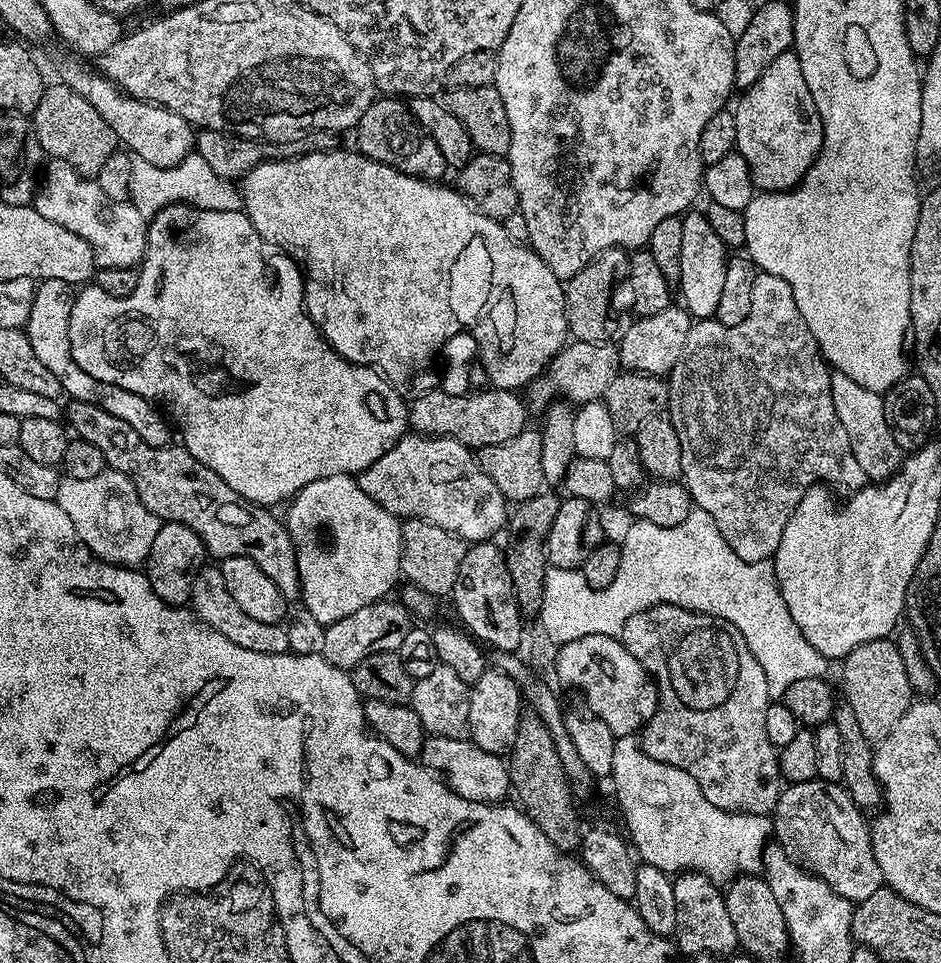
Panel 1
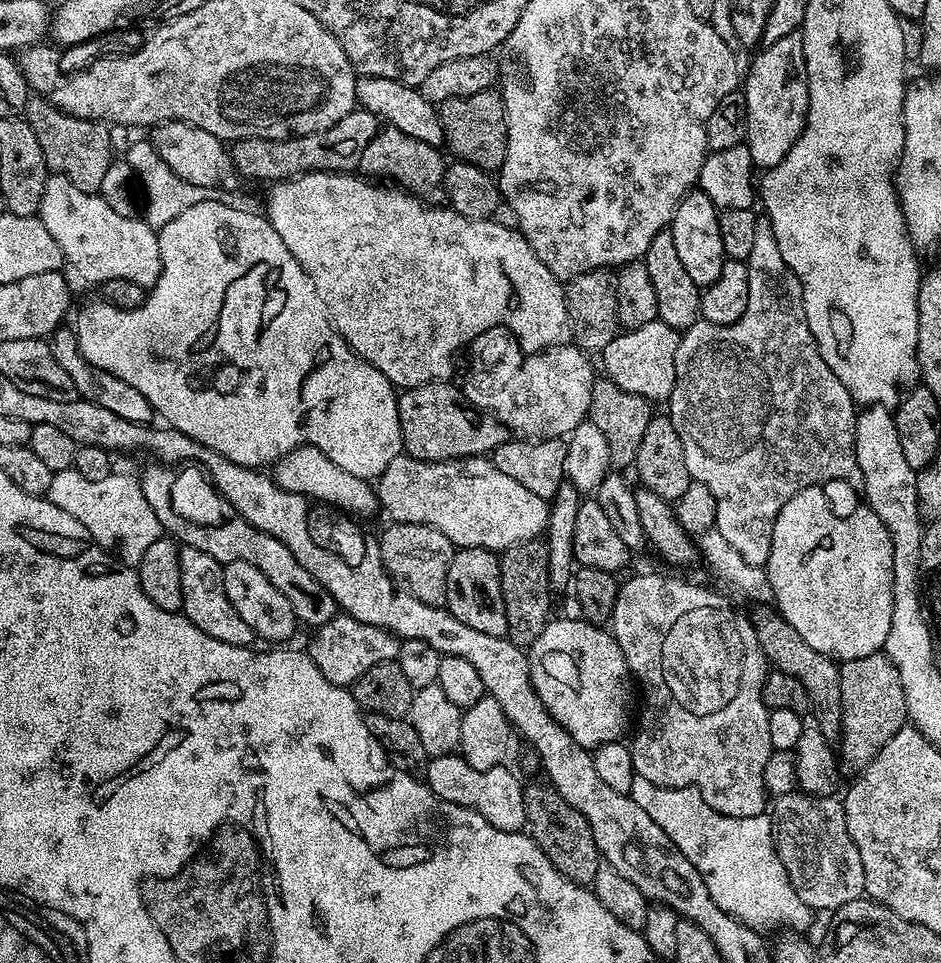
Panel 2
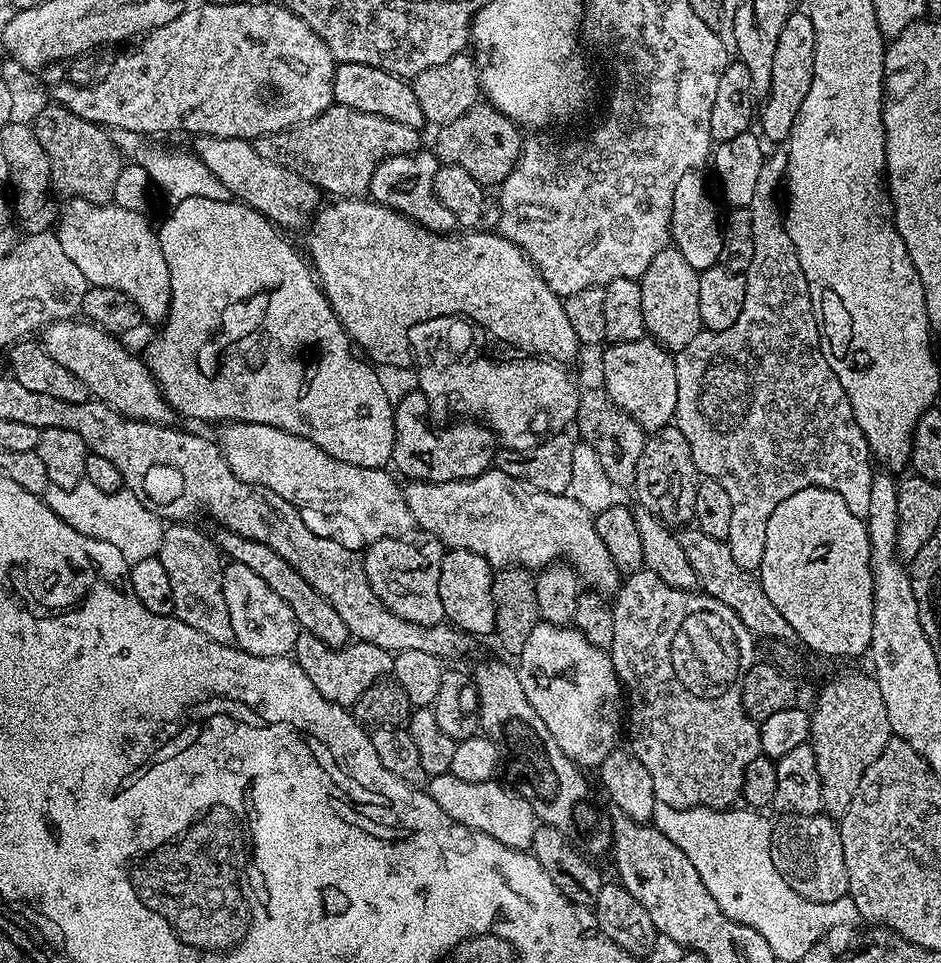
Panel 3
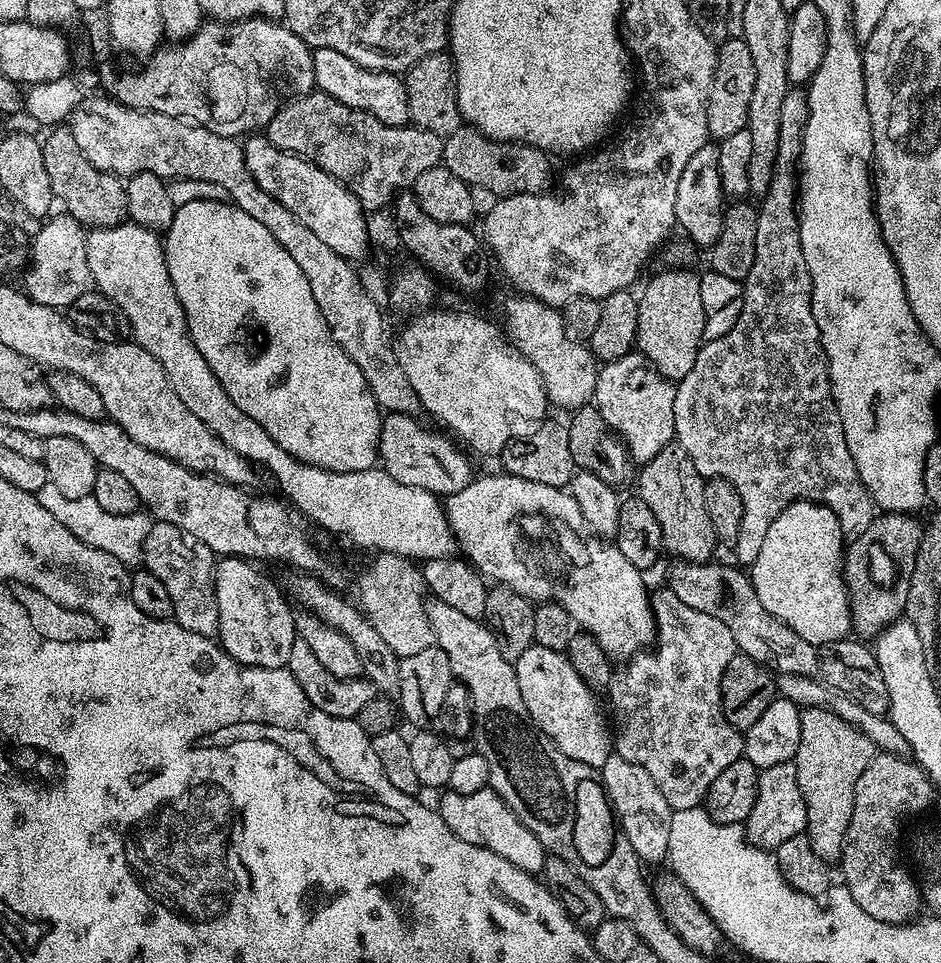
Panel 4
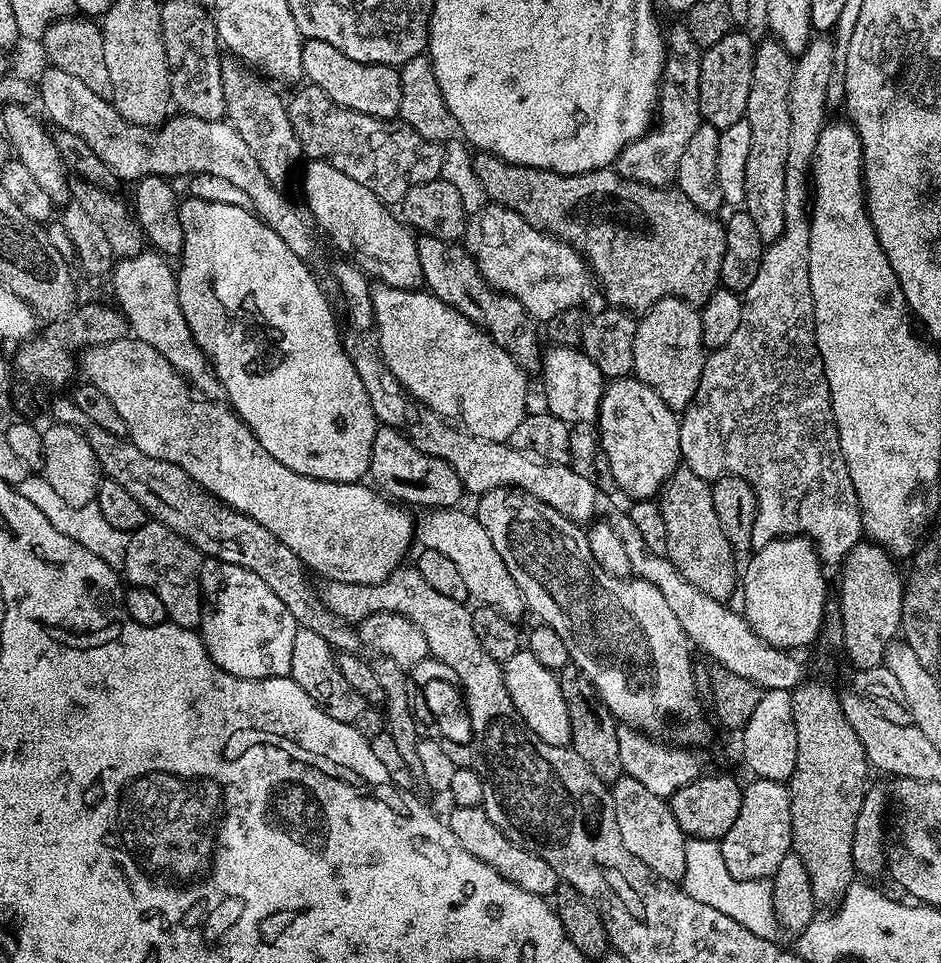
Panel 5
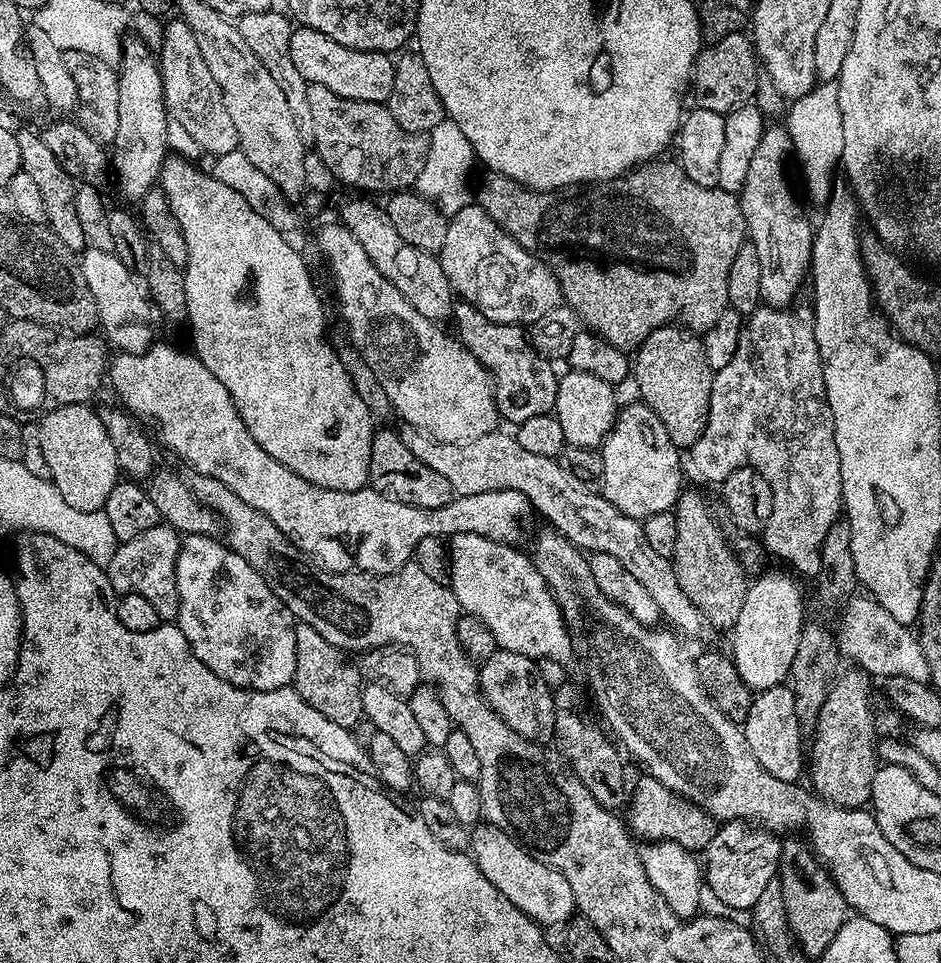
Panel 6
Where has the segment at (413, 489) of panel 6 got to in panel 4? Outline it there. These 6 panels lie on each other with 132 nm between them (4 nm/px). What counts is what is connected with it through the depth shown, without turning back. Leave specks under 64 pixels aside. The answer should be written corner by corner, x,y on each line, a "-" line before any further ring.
397,412
387,413
380,422
379,463
384,471
390,474
390,478
394,478
394,482
402,482
402,486
418,486
418,490
433,492
438,498
447,498
458,494
458,490
462,490
474,479
472,464
468,461
469,453
455,439
449,438
450,440
447,440
443,436
443,434
445,435
443,431
440,431
441,433
431,432
430,429
423,428
419,424
420,422
415,416
407,416

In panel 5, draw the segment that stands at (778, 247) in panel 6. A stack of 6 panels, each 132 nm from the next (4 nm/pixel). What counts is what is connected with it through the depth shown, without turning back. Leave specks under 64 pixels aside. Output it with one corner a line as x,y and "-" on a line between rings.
771,38
756,44
754,78
744,111
750,122
750,155
746,161
746,194
743,207
754,218
765,242
778,238
784,225
786,202
786,154
790,150
790,78
794,78
794,56

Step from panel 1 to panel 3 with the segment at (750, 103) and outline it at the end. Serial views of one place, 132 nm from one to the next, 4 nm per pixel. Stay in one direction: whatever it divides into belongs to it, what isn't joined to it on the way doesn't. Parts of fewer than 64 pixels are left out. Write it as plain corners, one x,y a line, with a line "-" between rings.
793,10
782,25
782,34
778,34
778,47
774,53
774,78
770,78
770,90
762,100
764,109
758,112
758,128
760,124
759,131
765,141
787,141
794,126
794,118
798,118
798,110
802,110
806,94
810,94
813,78
814,22
810,22
807,11

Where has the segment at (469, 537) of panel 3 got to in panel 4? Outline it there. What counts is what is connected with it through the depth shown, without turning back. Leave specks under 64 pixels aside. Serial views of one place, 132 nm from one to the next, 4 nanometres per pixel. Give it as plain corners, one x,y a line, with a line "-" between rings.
507,474
499,475
477,475
466,487
458,490
458,494
449,496
443,501
444,512
448,516
450,530
453,536
456,537
459,551
463,553
468,563
489,581
514,590
518,594
525,596
528,600
533,602
551,602
562,606
562,610
566,610
566,614
570,614
573,625
577,629
590,633
598,642
598,646
602,646
602,650
606,650
606,654
611,656
613,661
627,661
629,658
635,656
637,652
641,651
642,646
651,645
656,639
656,619
652,613
650,588
644,585
644,579
646,579
645,573
639,572
634,566
630,566
630,561
623,556
622,550
616,548
615,543
609,542
607,539
595,534
588,533
588,527
582,518
582,510
578,510
578,502
574,502
571,491
555,488
554,486
542,486
542,482
530,482
526,478
518,478
517,476

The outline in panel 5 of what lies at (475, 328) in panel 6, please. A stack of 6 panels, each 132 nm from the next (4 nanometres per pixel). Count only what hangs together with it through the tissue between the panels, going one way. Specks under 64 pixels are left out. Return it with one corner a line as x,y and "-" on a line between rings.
417,235
416,250
418,262
422,262
423,287
429,293
464,315
477,327
483,328
526,373
532,374
535,368
537,371
541,367
542,332
536,329
539,328
537,320
518,298
489,286
486,278
482,278
482,270
478,270
474,258
465,250
463,243

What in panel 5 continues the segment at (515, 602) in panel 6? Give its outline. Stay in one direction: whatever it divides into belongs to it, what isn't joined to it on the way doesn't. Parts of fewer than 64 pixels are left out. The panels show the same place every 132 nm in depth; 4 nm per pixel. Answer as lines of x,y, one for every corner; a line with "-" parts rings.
463,507
437,508
423,513
424,516
415,521
414,536
425,548
439,550
446,554
458,566
462,579
466,581
469,597
477,596
481,605
494,608
512,621
519,621
520,615
525,615
524,596
518,590
514,578
510,578
510,570
506,570
506,562
502,562
502,554
494,548
490,534
478,522
471,511
463,512

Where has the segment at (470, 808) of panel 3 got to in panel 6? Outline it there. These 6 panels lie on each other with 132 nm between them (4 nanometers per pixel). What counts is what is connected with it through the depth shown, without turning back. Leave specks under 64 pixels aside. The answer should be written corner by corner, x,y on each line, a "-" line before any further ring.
481,822
471,829
470,855
473,862
486,874
489,882
494,882
518,910
535,920
541,926
557,924
563,926
572,919
576,912
574,894
570,890
570,882
562,878
562,874
556,868
546,866
538,862
524,849
510,834
506,834
498,826

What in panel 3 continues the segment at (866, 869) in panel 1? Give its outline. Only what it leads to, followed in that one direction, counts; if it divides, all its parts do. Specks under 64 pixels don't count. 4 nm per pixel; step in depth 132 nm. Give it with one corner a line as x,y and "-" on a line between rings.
823,811
811,816
784,814
772,826
770,858
786,886
810,902
838,902
848,895
846,854
842,854
839,823

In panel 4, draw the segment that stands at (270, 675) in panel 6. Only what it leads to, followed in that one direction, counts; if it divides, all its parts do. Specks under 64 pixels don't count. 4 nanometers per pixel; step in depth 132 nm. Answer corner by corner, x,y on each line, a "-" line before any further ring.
238,556
217,559
214,586
218,598
218,643
239,664
282,668
298,639
294,608
281,585
256,568
259,567
255,563

